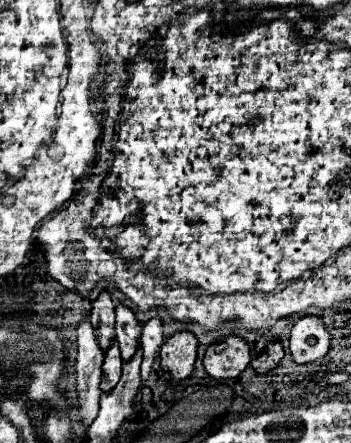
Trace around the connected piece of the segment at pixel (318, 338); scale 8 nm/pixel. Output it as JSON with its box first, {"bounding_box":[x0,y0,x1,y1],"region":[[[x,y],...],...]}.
{"bounding_box":[290,316,330,364],"region":[[[304,316],[296,320],[290,332],[290,352],[294,362],[306,364],[324,358],[330,348],[330,332],[320,316]]]}

